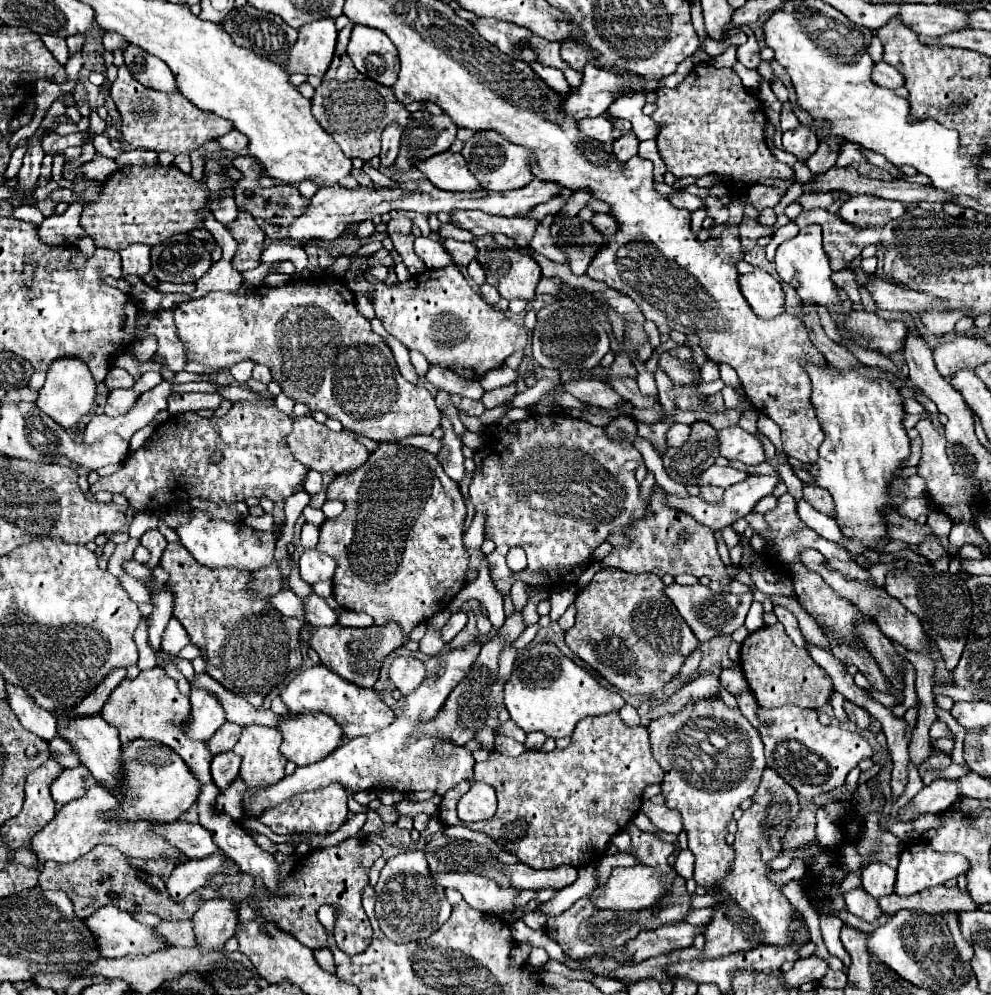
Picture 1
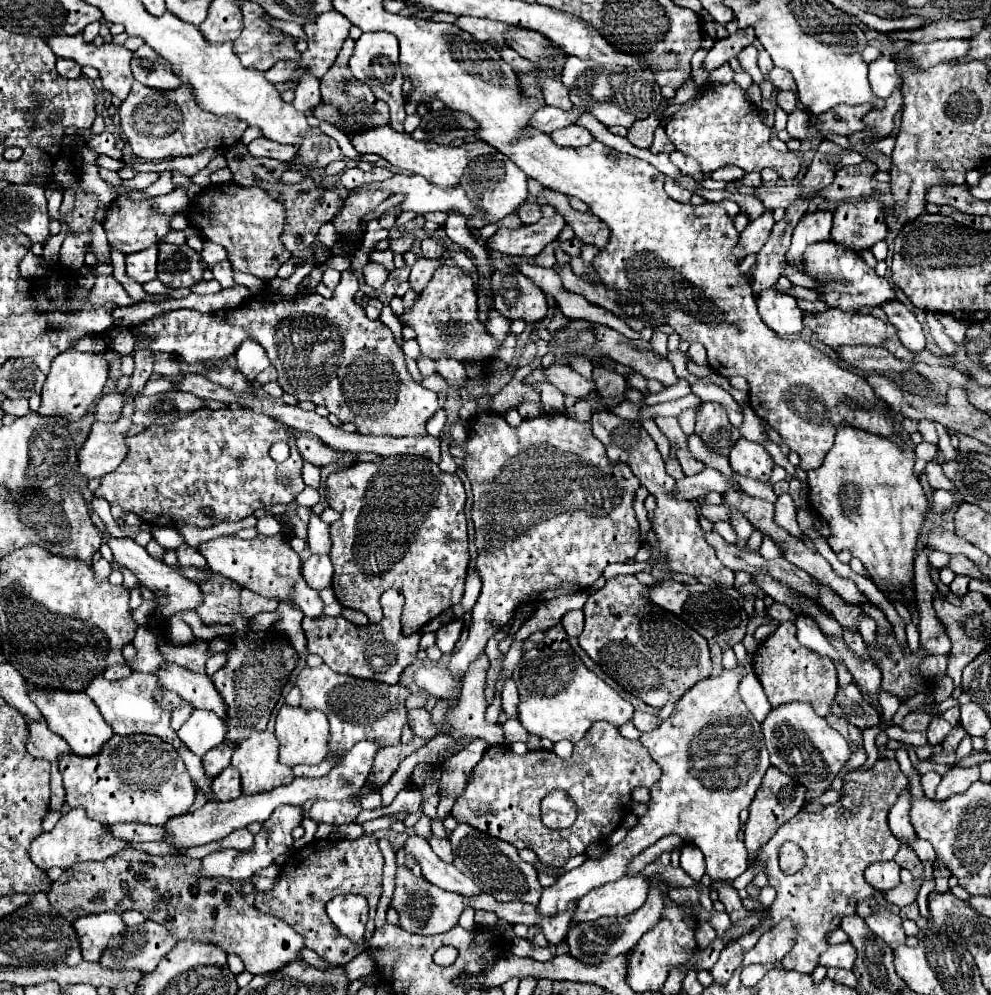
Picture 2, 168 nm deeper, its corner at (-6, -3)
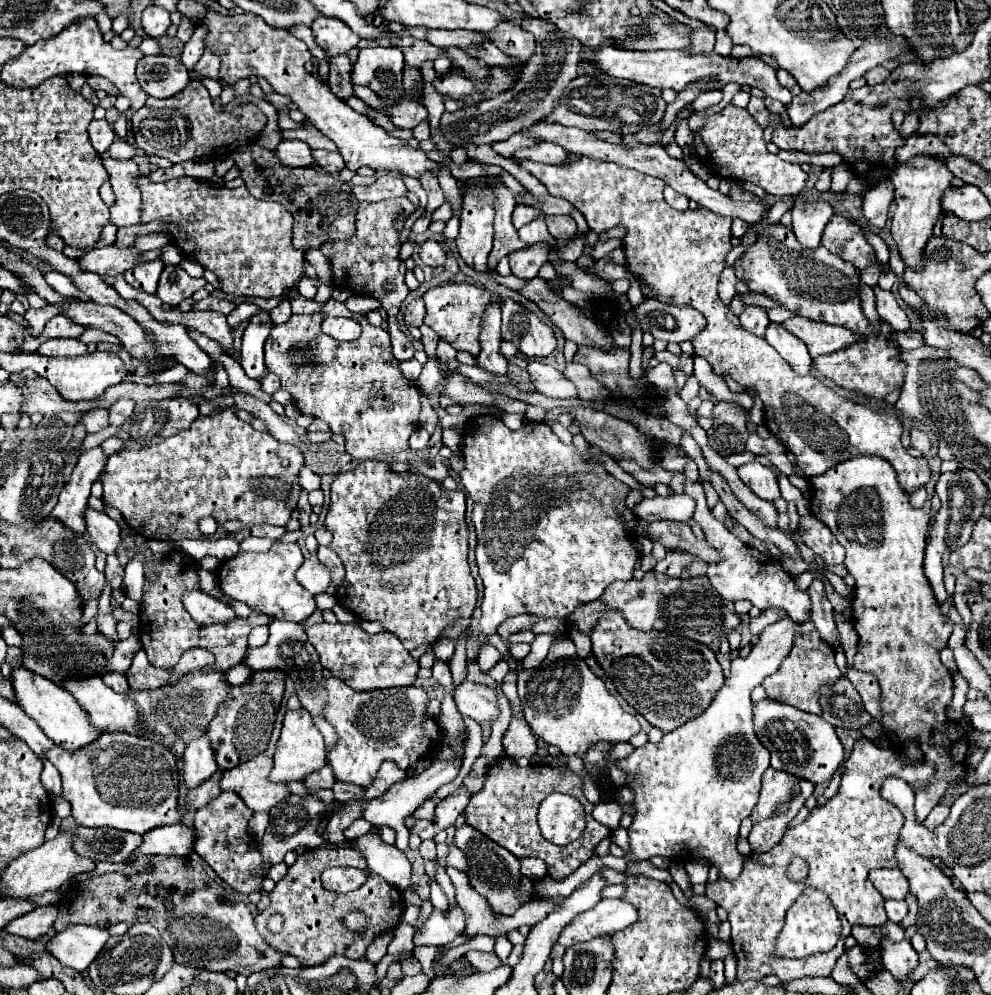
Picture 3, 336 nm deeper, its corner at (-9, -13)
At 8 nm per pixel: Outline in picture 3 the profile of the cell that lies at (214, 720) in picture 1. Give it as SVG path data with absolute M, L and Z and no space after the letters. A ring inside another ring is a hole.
M206 733L186 745L182 759L184 759L184 781L188 789L196 787L198 783L214 775L214 771L218 771L214 749Z

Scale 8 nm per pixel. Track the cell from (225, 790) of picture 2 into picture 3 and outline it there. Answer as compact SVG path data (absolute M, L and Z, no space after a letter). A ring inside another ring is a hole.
M222 791L206 807L198 809L194 819L194 829L198 831L194 851L216 871L222 881L226 881L234 891L244 895L262 889L262 879L254 879L254 875L250 875L250 871L258 867L256 843L242 843L248 839L246 825L250 817L252 811L246 807L246 803L242 803L242 799L234 791Z

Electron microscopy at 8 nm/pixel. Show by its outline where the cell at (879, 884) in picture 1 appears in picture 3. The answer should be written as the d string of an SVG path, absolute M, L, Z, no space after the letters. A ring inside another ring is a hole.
M874 869L870 871L870 881L884 899L904 899L908 893L908 879L900 869Z

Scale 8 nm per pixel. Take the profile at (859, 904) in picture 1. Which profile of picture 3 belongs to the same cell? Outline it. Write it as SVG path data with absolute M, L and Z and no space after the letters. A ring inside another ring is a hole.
M882 937L882 965L896 977L896 979L906 979L910 971L918 965L918 953L910 945L908 939L902 941L892 941L888 937Z

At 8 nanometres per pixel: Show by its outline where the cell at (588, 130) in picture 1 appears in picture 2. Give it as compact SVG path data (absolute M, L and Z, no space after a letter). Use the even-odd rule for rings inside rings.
M571 125L571 127L563 127L563 129L553 131L551 139L559 147L583 147L583 145L589 145L595 137L587 129L583 129L579 125Z

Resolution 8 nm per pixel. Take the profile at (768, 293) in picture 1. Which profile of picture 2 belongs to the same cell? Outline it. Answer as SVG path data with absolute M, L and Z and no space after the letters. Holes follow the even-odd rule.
M767 289L757 297L757 307L763 323L779 337L799 337L803 329L803 311L797 307L795 297L779 293L775 289Z

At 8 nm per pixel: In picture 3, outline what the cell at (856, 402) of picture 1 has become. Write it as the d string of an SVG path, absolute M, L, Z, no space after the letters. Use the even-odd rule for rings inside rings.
M858 455L846 459L826 473L810 479L812 501L810 509L816 519L820 519L846 549L844 565L850 575L856 577L854 589L854 629L858 631L858 653L854 657L854 669L868 671L878 677L882 689L882 725L890 729L900 745L908 739L918 741L924 751L924 761L932 761L938 767L934 779L946 779L950 789L942 797L942 803L952 805L956 797L954 785L964 781L966 775L966 753L968 737L966 733L956 733L958 725L946 719L946 707L952 701L952 673L940 663L940 651L946 647L952 633L952 621L942 619L938 603L930 591L930 583L924 579L922 563L926 549L926 535L930 527L930 515L926 509L914 509L910 505L908 493L900 487L894 467L876 455Z

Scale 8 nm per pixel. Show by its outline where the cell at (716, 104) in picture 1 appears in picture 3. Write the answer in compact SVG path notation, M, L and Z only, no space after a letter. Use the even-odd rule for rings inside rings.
M730 103L724 107L724 111L708 115L706 123L698 131L692 131L692 137L692 147L698 159L702 163L714 163L714 173L724 179L754 183L776 197L794 197L806 187L808 175L800 169L800 165L782 161L778 155L766 149L762 127L742 107Z

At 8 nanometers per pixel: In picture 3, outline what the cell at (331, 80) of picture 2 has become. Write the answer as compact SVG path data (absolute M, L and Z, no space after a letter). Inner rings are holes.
M338 55L338 57L330 59L328 85L338 99L348 99L348 97L354 95L354 85L352 85L352 79L350 79L350 71L352 71L352 63L350 63L348 55Z

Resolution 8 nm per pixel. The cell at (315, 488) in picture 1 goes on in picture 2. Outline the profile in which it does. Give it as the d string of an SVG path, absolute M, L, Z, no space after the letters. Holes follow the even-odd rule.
M305 461L303 463L303 481L305 481L305 485L319 489L319 467Z

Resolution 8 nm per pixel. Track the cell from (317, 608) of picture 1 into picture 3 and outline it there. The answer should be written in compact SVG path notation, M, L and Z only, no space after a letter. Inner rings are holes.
M278 543L278 547L272 547L270 551L264 551L264 553L240 551L236 557L224 561L224 567L228 571L218 571L220 575L218 585L224 595L246 603L258 613L266 613L274 619L302 623L316 611L314 597L308 591L304 591L304 587L298 585L294 577L302 561L304 557L296 543Z

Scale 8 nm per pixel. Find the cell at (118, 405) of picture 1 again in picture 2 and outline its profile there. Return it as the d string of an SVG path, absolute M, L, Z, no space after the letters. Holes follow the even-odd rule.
M107 393L95 405L95 419L103 423L113 423L119 419L123 409L123 395L121 393Z

